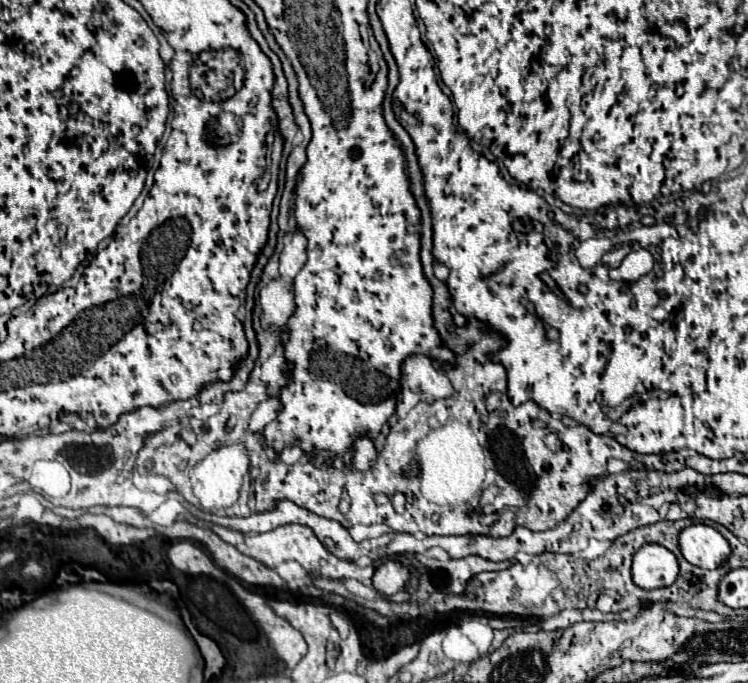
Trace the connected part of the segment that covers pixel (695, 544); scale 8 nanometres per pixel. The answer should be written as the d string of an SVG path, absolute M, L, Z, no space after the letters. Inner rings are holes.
M696 523L684 527L678 535L678 545L684 559L700 569L714 569L728 559L728 541L710 525Z

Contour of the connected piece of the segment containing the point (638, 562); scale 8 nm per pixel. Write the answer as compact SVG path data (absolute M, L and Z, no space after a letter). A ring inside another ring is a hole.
M642 545L632 557L632 579L642 589L672 585L678 577L676 557L662 545Z

